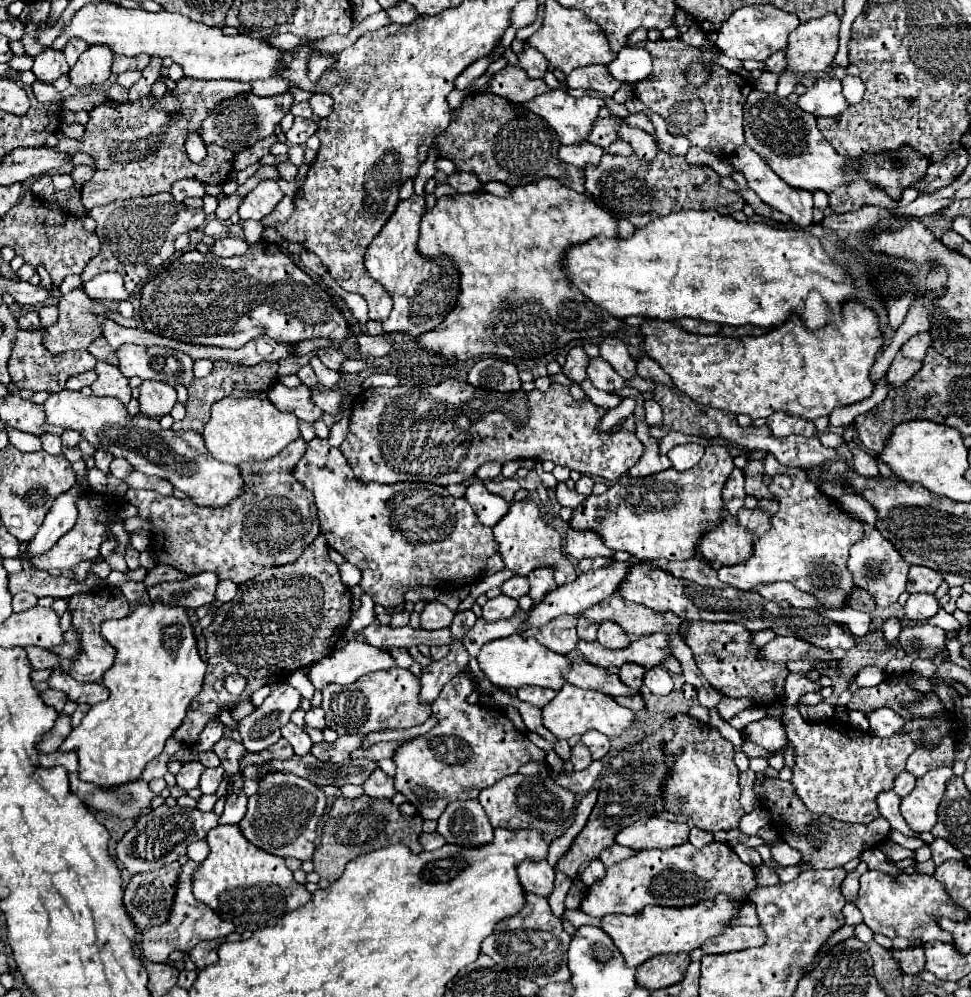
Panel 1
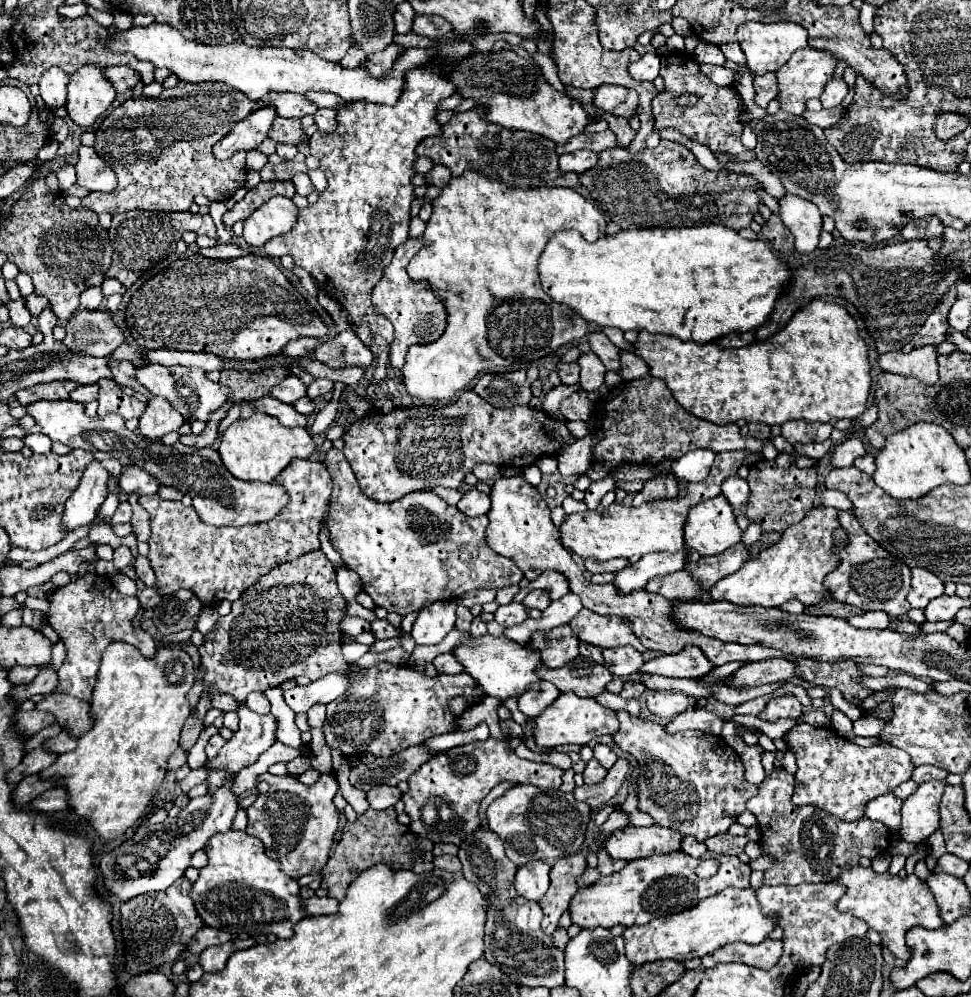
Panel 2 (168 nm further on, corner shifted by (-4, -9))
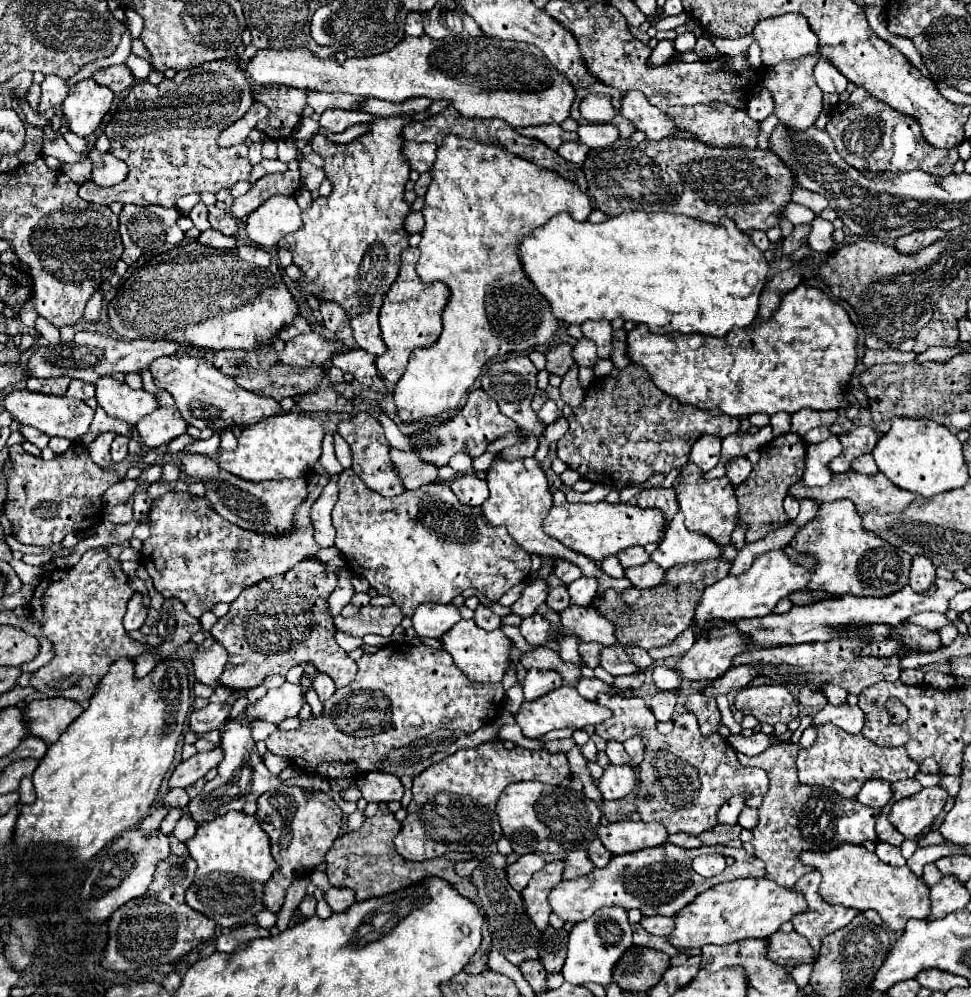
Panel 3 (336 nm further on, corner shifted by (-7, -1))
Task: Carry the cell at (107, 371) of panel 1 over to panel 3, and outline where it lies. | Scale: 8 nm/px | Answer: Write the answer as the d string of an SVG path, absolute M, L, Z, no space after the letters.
M101 377L97 383L97 403L113 419L121 419L129 425L137 425L139 419L153 413L159 405L155 395L145 389L131 389L127 383L113 377Z

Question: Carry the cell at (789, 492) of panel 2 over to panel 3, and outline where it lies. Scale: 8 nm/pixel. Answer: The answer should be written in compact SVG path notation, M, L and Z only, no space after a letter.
M785 433L775 439L771 439L767 445L759 449L761 459L753 465L753 471L749 477L735 487L735 497L739 503L739 513L737 513L737 525L745 525L747 533L745 539L759 541L767 533L787 525L785 523L785 511L783 511L783 499L789 491L789 487L797 481L801 481L803 471L805 471L805 455L807 455L807 445L803 437L797 433Z

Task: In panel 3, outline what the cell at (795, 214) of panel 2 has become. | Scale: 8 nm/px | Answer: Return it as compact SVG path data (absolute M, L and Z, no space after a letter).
M817 217L811 223L811 235L809 235L809 247L821 255L833 255L837 251L837 245L833 241L833 223L823 221L821 217Z

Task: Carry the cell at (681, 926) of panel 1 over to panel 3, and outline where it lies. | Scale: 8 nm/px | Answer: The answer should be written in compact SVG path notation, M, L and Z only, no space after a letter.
M737 879L715 885L697 895L693 903L675 915L675 931L667 937L677 949L703 947L703 945L727 945L745 937L769 937L779 931L785 921L807 911L807 901L799 891L779 887L769 879Z

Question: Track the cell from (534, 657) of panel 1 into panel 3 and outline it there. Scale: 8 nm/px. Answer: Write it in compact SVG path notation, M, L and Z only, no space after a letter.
M461 619L457 625L453 625L453 629L449 629L449 633L445 633L441 637L441 645L453 657L455 665L471 681L477 681L477 683L499 683L503 679L503 673L505 673L507 661L509 661L511 641L503 635L501 629L485 631L485 629L477 627L475 621Z

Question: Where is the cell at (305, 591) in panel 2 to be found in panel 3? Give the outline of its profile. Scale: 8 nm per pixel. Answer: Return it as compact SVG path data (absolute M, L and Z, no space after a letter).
M301 561L283 575L261 581L241 593L231 609L221 617L211 633L215 641L227 647L229 663L219 675L219 683L233 691L247 691L263 683L267 675L285 675L299 663L313 663L327 673L337 687L355 679L357 665L335 641L335 625L327 609L327 599L337 585L335 573L325 573L323 563Z

